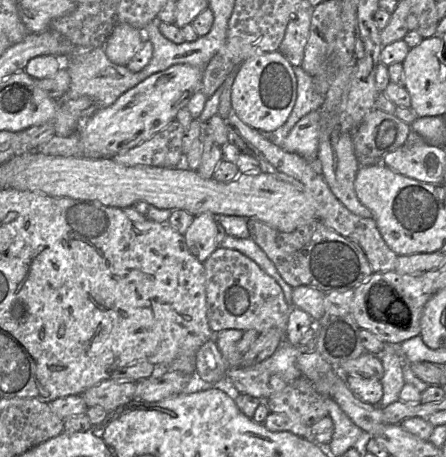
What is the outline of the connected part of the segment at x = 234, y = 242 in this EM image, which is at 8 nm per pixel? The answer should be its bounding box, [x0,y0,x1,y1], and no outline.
[219,235,292,305]

